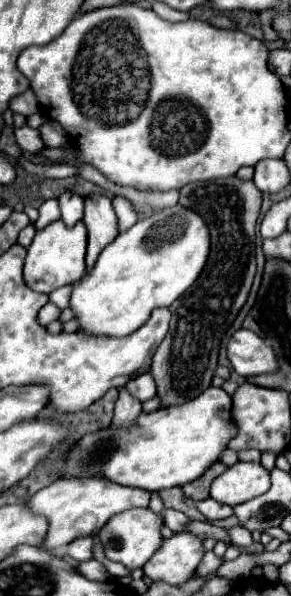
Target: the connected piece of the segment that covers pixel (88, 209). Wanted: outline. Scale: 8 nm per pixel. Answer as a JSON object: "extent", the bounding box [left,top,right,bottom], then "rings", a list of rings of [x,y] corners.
{"extent":[84,193,118,271],"rings":[[[102,193],[88,195],[84,201],[84,223],[88,229],[86,267],[90,271],[100,251],[118,235],[118,219],[112,207],[112,199]]]}

